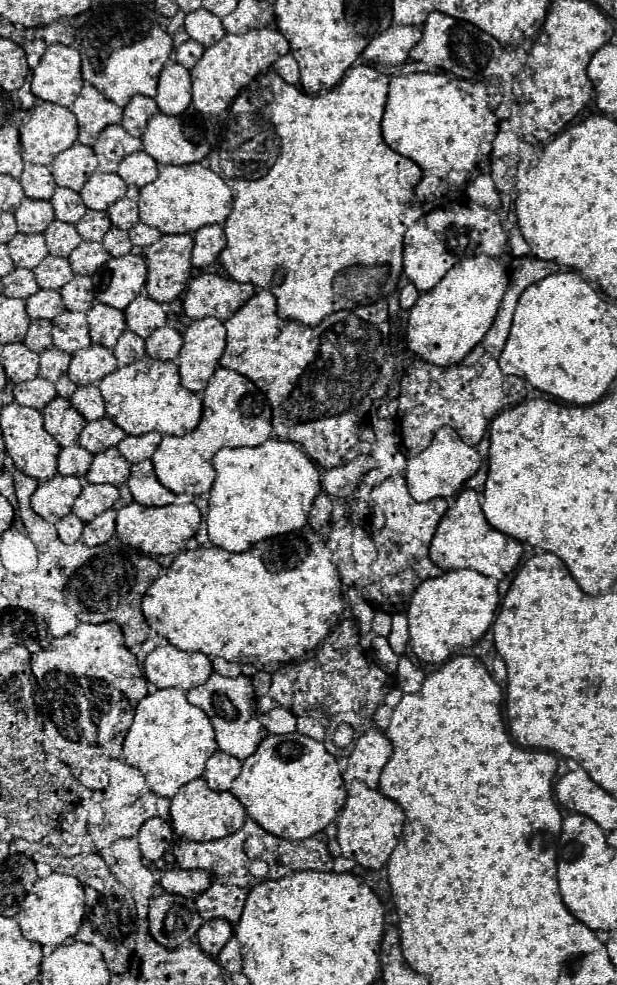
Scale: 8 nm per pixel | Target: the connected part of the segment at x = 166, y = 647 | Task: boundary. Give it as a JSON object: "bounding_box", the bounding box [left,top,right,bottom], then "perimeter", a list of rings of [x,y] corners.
{"bounding_box":[145,627,211,691],"perimeter":[[[151,627],[148,638],[155,643],[155,649],[145,659],[145,677],[157,689],[175,687],[187,691],[207,681],[211,673],[211,659],[207,655],[177,649]]]}

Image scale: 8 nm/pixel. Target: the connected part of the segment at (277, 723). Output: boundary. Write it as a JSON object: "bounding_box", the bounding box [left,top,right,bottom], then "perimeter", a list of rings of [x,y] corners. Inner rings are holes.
{"bounding_box":[263,707,299,733],"perimeter":[[[273,707],[263,715],[263,727],[269,733],[293,733],[297,729],[297,723],[299,719],[283,707]]]}

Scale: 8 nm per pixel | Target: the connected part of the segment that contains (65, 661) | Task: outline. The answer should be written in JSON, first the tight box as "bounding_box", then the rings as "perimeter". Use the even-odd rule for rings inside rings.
{"bounding_box":[31,621,147,791],"perimeter":[[[107,621],[101,625],[79,623],[69,635],[53,639],[47,649],[31,655],[31,673],[35,675],[43,695],[43,751],[57,757],[63,765],[71,767],[79,777],[77,783],[103,791],[109,785],[107,761],[121,757],[121,745],[101,745],[99,721],[115,705],[133,709],[139,699],[147,695],[147,682],[136,657],[123,645],[123,635],[117,623]]]}

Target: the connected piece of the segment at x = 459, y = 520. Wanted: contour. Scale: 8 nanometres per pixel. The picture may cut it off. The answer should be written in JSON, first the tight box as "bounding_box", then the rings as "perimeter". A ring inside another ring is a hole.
{"bounding_box":[431,491,523,580],"perimeter":[[[463,491],[443,515],[431,543],[431,561],[439,569],[475,569],[485,577],[502,580],[517,567],[523,555],[522,543],[493,529],[477,503],[477,491]]]}

